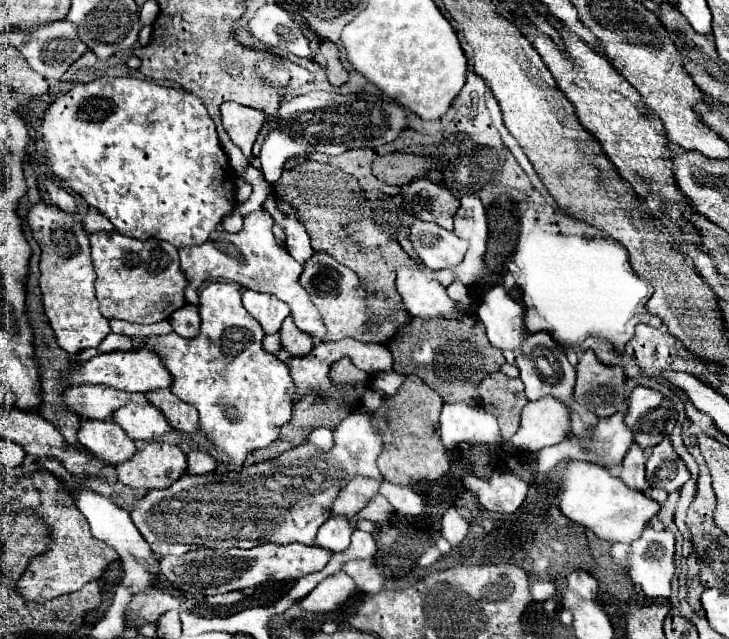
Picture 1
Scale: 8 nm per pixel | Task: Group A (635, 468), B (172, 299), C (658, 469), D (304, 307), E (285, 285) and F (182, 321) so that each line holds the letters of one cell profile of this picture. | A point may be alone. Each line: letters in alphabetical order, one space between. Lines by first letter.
A
B
C
D E
F

